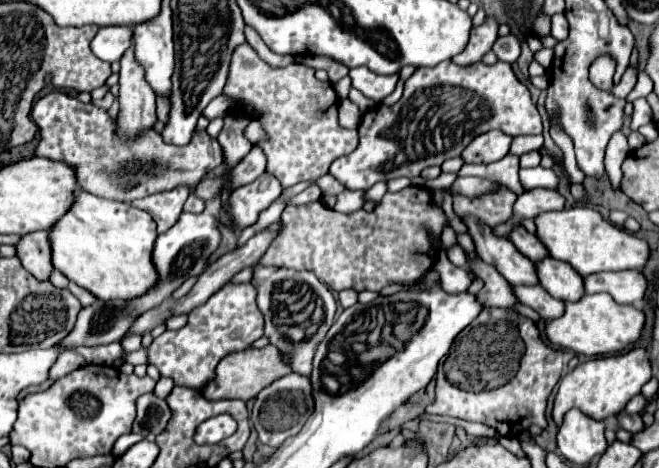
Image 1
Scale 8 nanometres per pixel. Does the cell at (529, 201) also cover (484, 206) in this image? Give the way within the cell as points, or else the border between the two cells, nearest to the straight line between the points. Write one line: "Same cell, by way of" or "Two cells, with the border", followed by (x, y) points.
Two cells, with the border (493, 227), (496, 227), (498, 226), (498, 224), (503, 224), (504, 222), (509, 221), (509, 219), (513, 216), (513, 207), (517, 195)

